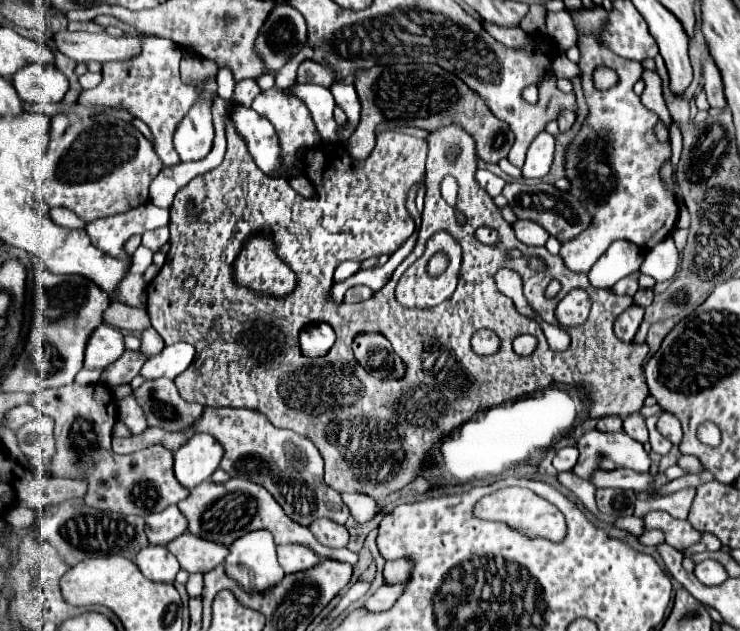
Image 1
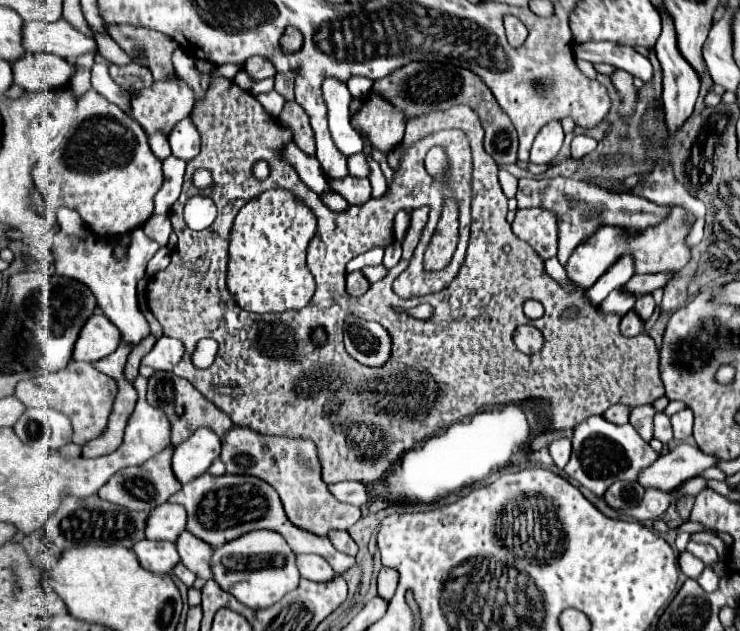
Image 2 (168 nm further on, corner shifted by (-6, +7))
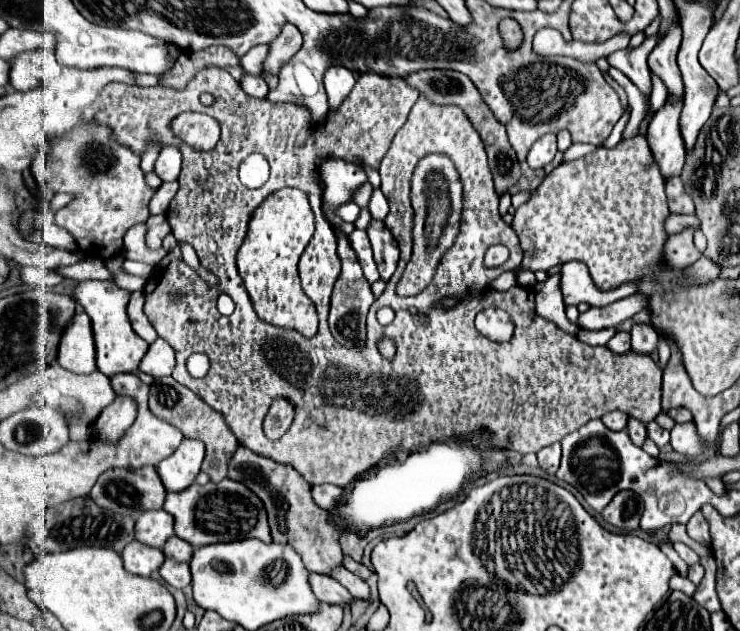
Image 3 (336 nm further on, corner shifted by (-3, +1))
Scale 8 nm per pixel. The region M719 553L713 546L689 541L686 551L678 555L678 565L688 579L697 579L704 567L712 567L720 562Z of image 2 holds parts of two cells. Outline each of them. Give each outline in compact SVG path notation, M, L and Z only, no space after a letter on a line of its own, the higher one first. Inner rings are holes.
M689 541L686 551L692 551L696 558L700 558L704 563L704 567L712 567L713 564L721 561L719 553L715 551L715 548L707 544Z
M683 551L678 555L678 565L681 572L688 579L697 579L704 570L704 563L700 558L696 558L692 551Z

